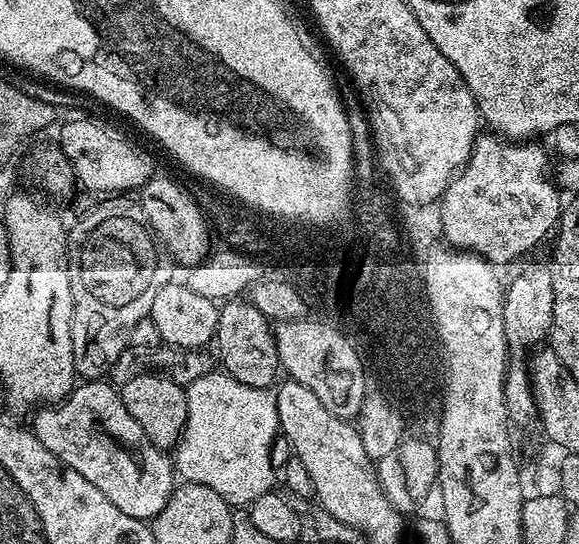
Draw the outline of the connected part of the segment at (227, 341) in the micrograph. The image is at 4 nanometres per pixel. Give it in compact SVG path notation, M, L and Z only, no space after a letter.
M234 297L220 306L216 347L224 371L246 386L270 388L276 375L279 375L280 363L272 324L253 307L250 300Z

